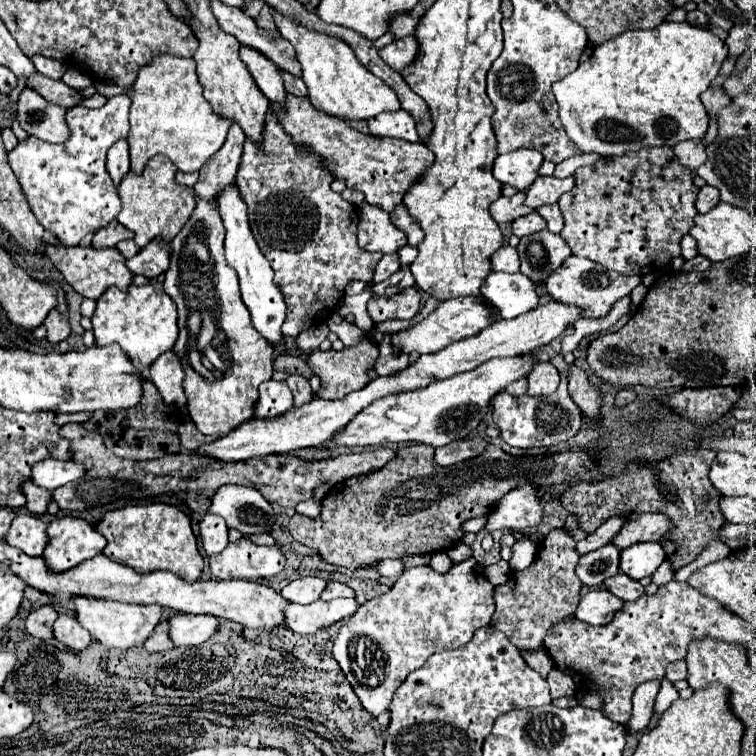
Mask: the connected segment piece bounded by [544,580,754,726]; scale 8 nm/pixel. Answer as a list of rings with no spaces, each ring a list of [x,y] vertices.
[[[672,580],[672,582],[660,586],[658,592],[652,594],[652,596],[642,594],[634,602],[624,602],[624,606],[616,612],[616,616],[612,618],[610,624],[590,626],[590,624],[586,624],[586,622],[582,622],[574,616],[566,618],[564,622],[562,620],[556,622],[546,632],[544,648],[550,654],[550,658],[554,660],[554,664],[562,672],[574,678],[580,692],[596,692],[596,694],[602,696],[604,704],[602,704],[600,712],[604,716],[608,716],[610,720],[614,720],[622,726],[628,726],[628,720],[632,716],[632,694],[634,694],[634,690],[648,680],[662,680],[666,676],[666,664],[686,658],[690,642],[702,640],[702,638],[712,638],[716,642],[730,642],[730,644],[748,646],[750,640],[754,638],[754,632],[752,632],[752,628],[748,626],[746,620],[742,620],[740,616],[736,616],[730,610],[726,610],[724,606],[720,606],[720,602],[702,596],[688,582]]]

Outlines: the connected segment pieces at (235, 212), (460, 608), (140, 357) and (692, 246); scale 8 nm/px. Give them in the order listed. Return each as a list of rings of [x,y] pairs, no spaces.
[[[236,182],[228,184],[220,192],[218,206],[220,206],[220,216],[222,216],[222,222],[224,222],[224,228],[226,228],[226,260],[236,270],[236,274],[240,278],[242,300],[250,310],[252,324],[268,342],[272,342],[280,352],[284,352],[280,326],[282,326],[284,316],[286,316],[286,304],[284,304],[284,298],[282,298],[278,286],[272,282],[274,270],[266,262],[264,254],[260,252],[260,248],[258,248],[258,244],[252,236],[252,230],[250,230],[250,224],[248,224],[248,206],[246,206]]]
[[[468,558],[460,564],[454,564],[446,574],[438,574],[430,566],[408,568],[400,574],[396,584],[386,594],[364,602],[352,618],[344,620],[334,640],[332,654],[338,660],[340,668],[344,670],[362,706],[370,714],[378,716],[384,710],[388,710],[396,688],[404,682],[404,678],[410,672],[418,670],[432,654],[460,648],[466,642],[470,642],[472,634],[478,628],[488,626],[494,614],[494,600],[492,600],[494,586],[484,578],[484,574],[476,572],[474,566],[476,566],[476,558]]]
[[[160,282],[146,286],[130,286],[126,292],[110,286],[98,300],[96,310],[92,314],[92,330],[96,338],[96,346],[120,344],[128,354],[134,370],[146,372],[148,366],[164,352],[172,350],[178,338],[176,324],[176,304],[164,292]]]
[[[686,234],[684,238],[682,238],[682,256],[686,258],[686,260],[690,260],[690,258],[694,258],[694,256],[698,256],[698,248],[696,248],[696,240],[690,236],[690,234]]]

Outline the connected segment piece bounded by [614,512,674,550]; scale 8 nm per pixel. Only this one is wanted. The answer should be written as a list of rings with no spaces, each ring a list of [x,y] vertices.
[[[640,512],[632,514],[628,522],[624,524],[624,530],[620,530],[620,538],[616,538],[616,546],[622,550],[630,544],[636,542],[646,542],[646,540],[660,540],[666,536],[670,530],[674,530],[674,522],[660,512]]]

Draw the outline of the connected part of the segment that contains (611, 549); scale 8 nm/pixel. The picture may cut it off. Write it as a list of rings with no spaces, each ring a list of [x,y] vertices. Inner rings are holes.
[[[608,544],[580,556],[576,574],[586,586],[602,586],[602,582],[608,576],[618,574],[618,568],[620,568],[620,550],[614,544]]]

